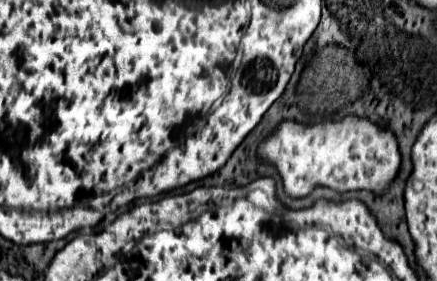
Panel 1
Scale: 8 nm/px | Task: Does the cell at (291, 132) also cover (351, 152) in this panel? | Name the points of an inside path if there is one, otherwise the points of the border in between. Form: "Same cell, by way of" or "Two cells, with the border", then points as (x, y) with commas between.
Same cell, by way of (312, 149)

